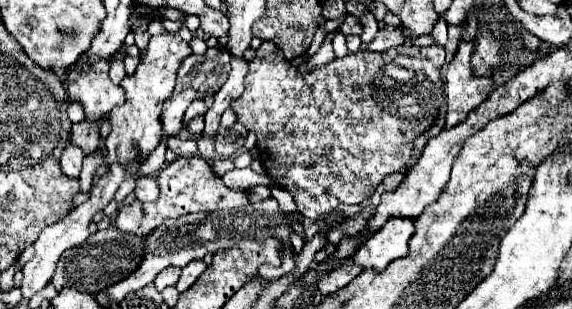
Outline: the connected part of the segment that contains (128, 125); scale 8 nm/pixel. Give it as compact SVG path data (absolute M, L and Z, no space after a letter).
M175 33L151 37L147 53L141 57L137 71L121 81L121 87L127 95L125 105L115 107L107 117L111 123L111 133L105 137L107 165L119 161L123 167L129 167L135 161L145 161L155 151L163 135L161 105L171 97L177 69L181 67L181 61L189 55L189 45Z

